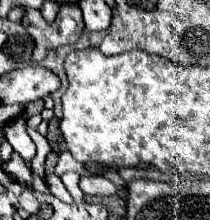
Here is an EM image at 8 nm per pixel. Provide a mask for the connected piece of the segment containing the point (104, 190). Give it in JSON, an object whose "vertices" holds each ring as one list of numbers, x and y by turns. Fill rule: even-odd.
{"vertices":[[86,175,80,179,80,189,86,195,112,195,114,185,102,175]]}

